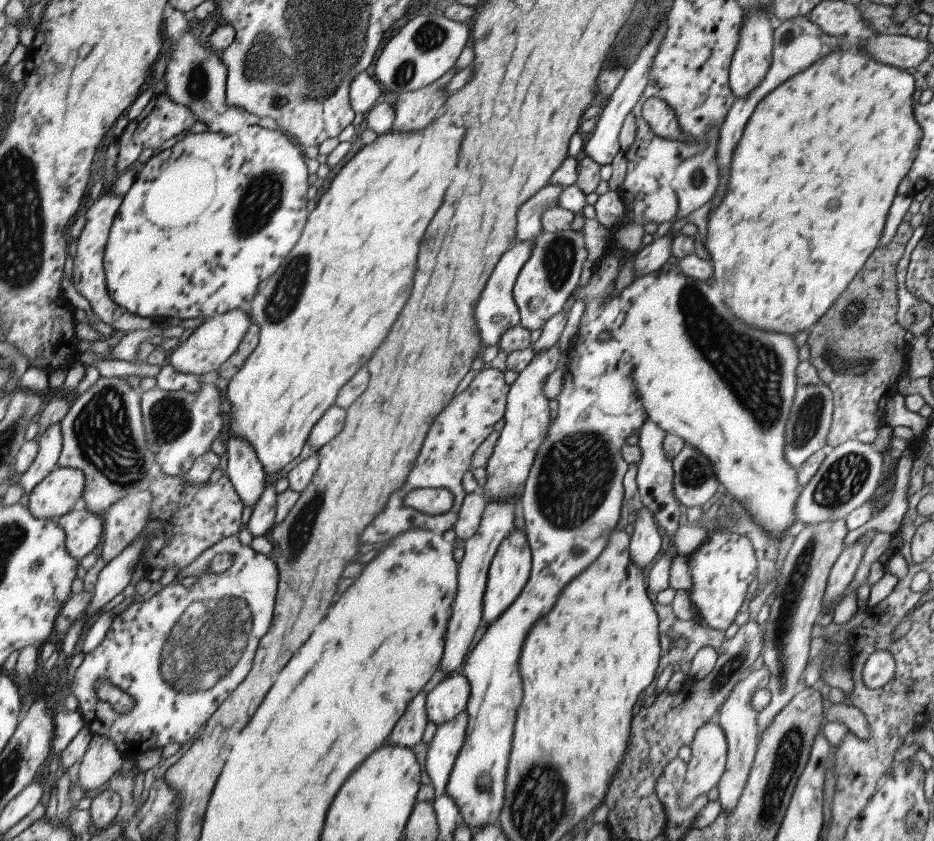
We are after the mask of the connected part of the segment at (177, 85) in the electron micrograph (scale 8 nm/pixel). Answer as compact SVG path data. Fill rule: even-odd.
M175 10L165 18L165 38L171 42L163 82L167 98L179 106L185 106L197 122L207 126L209 132L236 133L239 124L255 124L257 118L243 108L226 105L226 70L221 59L206 44L197 41L190 24L190 15Z

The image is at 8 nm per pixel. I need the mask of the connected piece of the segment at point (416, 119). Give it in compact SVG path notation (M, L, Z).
M449 68L431 84L416 91L401 93L395 102L392 130L415 131L425 128L445 100L445 86L455 76L457 68Z

